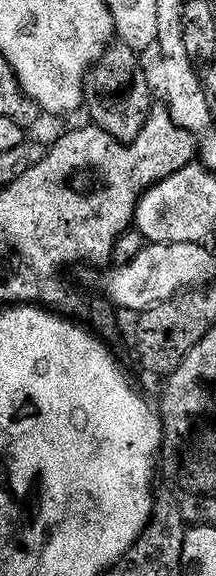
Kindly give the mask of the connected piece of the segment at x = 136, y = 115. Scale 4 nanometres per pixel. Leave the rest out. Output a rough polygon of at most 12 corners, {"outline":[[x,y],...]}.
{"outline":[[113,43],[84,81],[91,124],[130,142],[152,106],[141,58]]}

